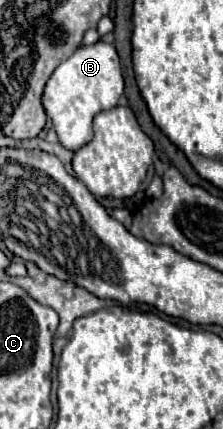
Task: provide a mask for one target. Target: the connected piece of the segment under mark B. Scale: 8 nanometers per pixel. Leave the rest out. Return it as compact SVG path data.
M97 41L93 45L81 45L67 61L63 61L53 71L53 75L45 85L43 107L47 111L47 117L53 119L59 141L67 149L75 151L91 141L93 117L99 111L115 107L121 95L123 95L123 75L117 51L111 43Z

